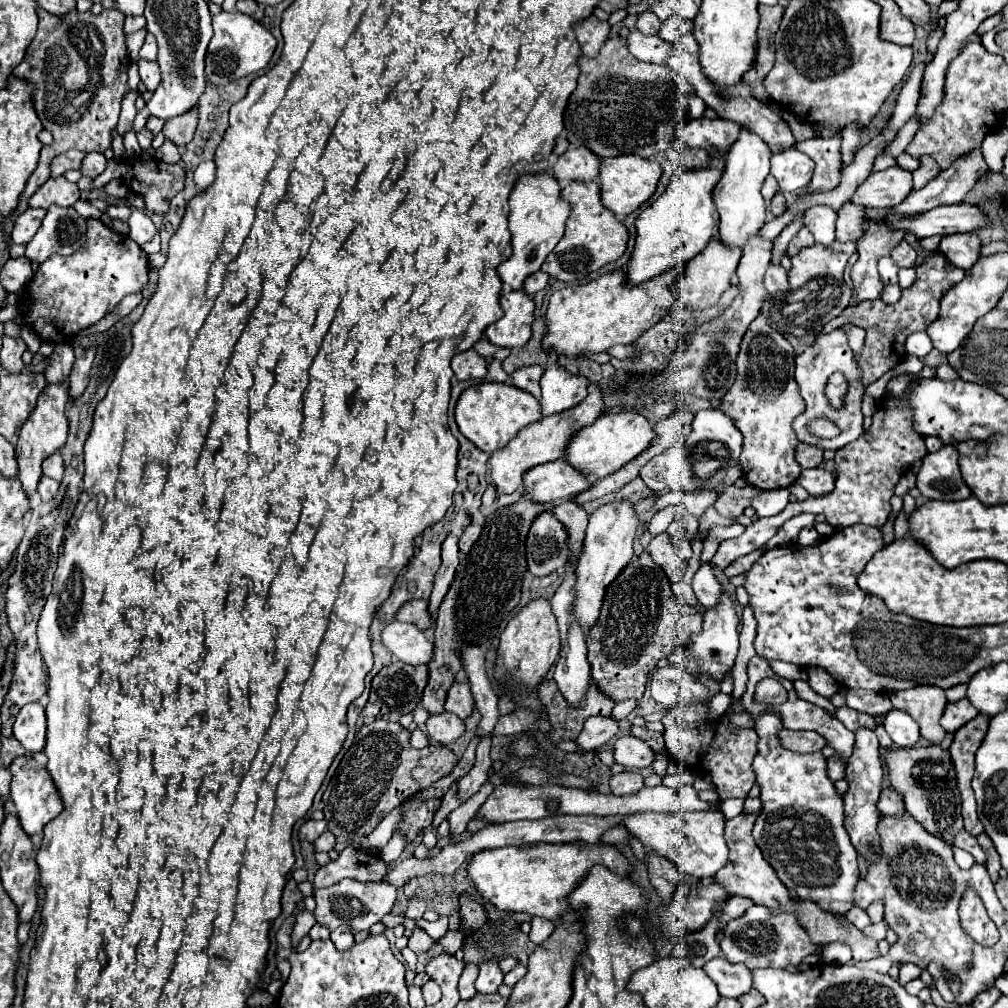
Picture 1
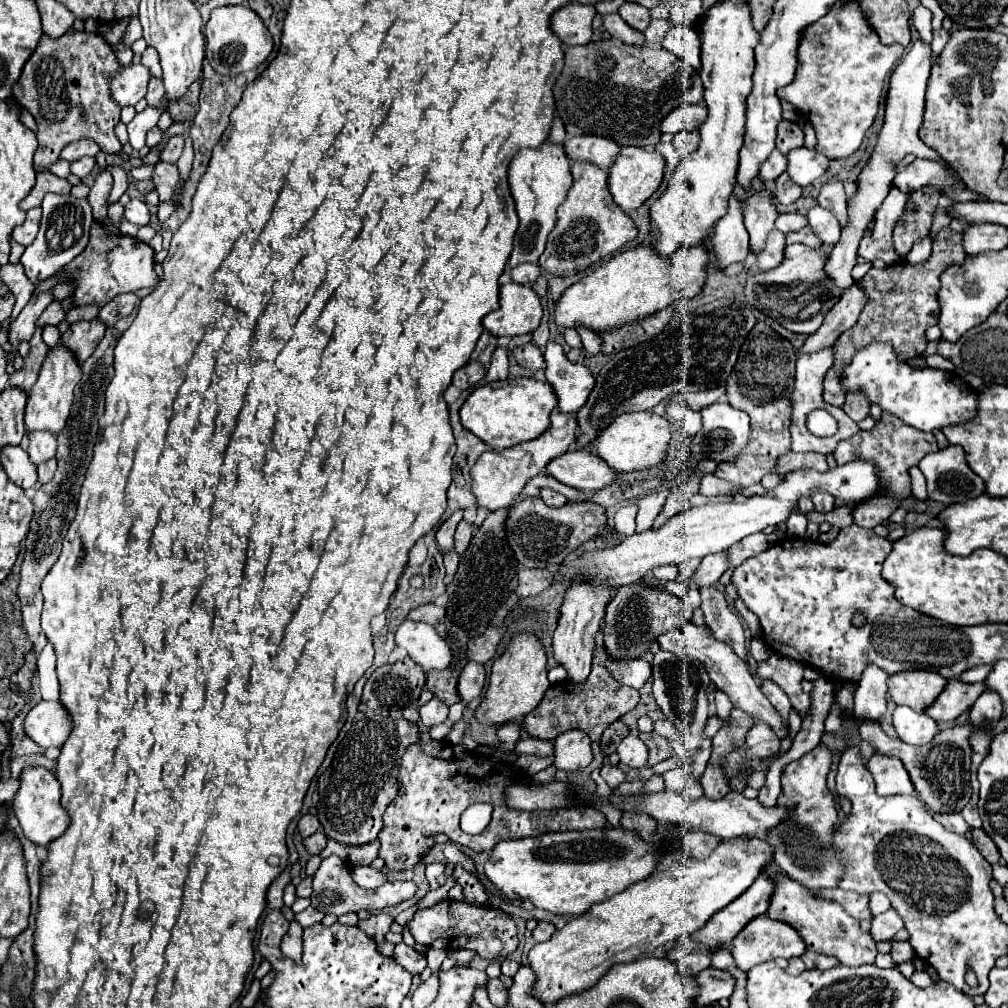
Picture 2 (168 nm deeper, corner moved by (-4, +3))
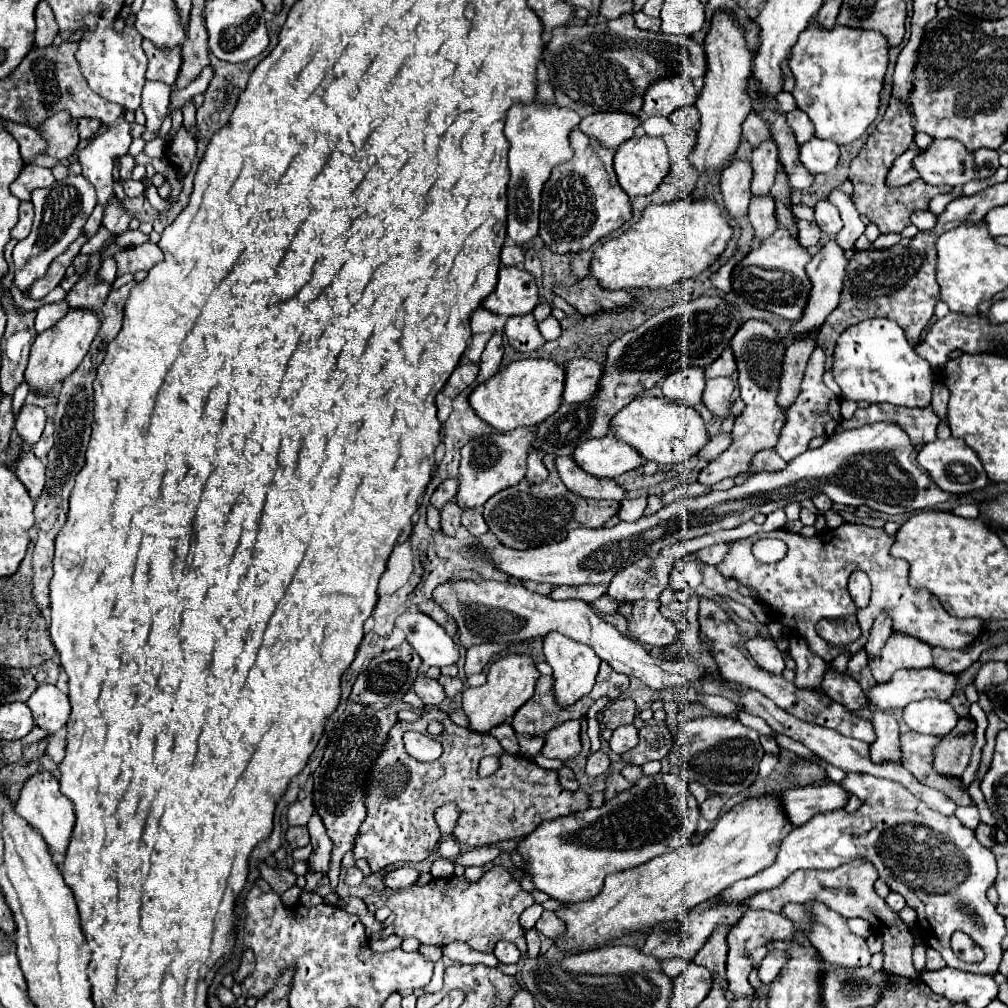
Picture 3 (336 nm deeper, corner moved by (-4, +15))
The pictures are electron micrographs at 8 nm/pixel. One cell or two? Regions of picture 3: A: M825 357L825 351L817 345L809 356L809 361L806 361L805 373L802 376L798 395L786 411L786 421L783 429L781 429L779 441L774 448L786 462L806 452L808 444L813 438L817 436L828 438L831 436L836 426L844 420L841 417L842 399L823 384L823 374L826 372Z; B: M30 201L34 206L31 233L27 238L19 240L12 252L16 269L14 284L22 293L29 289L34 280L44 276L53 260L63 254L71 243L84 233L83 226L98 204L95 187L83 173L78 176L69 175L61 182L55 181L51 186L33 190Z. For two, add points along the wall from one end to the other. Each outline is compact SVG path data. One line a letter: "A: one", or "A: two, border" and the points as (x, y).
A: one
B: one

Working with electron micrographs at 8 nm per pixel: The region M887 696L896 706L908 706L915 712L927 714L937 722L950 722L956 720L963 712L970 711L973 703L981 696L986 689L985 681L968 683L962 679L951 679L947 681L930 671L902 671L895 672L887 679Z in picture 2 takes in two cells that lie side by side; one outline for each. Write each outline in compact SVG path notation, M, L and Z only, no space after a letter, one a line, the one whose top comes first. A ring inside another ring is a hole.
M930 671L895 672L887 679L887 696L896 706L908 706L915 712L925 709L943 692L947 679Z
M951 679L947 681L943 692L925 709L924 714L937 722L956 720L963 712L970 711L985 689L985 681L968 683L962 679Z

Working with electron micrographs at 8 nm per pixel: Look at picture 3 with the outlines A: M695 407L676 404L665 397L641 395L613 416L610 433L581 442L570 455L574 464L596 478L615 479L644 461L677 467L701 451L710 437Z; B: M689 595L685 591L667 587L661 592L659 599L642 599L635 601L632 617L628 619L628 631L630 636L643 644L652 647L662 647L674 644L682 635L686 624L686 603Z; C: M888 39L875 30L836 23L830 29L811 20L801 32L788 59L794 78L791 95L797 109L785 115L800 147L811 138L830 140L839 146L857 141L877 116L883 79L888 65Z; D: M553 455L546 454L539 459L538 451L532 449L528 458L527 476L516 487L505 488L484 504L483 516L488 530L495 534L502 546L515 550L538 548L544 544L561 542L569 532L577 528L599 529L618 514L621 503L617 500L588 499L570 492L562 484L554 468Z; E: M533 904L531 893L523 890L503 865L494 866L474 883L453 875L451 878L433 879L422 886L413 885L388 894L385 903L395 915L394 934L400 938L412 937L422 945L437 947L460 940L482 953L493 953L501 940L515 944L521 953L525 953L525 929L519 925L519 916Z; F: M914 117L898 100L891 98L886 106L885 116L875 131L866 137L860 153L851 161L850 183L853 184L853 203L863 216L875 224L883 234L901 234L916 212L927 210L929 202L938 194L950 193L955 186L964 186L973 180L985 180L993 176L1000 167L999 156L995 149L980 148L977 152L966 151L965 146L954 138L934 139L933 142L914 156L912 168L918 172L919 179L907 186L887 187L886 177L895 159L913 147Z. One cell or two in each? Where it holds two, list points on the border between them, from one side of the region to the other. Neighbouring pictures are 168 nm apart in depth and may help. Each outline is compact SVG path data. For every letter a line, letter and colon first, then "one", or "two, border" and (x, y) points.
A: two, border (609, 433), (616, 439), (627, 443), (644, 460)
B: two, border (658, 599), (658, 610), (670, 620), (683, 624)
C: two, border (797, 107), (810, 119), (813, 125), (814, 136)
D: two, border (542, 460), (548, 470), (547, 479), (543, 483), (537, 484), (526, 480)
E: one
F: two, border (919, 179), (934, 186), (948, 186), (951, 189)

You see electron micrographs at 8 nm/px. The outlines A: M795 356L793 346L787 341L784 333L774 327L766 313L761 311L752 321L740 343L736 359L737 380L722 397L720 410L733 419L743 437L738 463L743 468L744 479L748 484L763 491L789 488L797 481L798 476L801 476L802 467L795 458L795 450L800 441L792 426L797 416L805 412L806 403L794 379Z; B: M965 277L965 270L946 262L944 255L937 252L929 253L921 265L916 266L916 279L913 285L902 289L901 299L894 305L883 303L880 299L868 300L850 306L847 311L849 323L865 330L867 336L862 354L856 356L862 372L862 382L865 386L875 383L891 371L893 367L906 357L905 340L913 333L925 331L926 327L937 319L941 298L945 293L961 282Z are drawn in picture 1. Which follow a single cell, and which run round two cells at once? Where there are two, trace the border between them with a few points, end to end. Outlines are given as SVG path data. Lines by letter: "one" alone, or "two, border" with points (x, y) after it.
A: one
B: one

